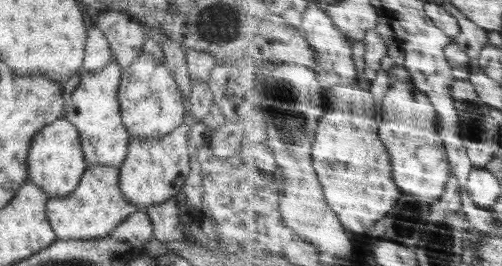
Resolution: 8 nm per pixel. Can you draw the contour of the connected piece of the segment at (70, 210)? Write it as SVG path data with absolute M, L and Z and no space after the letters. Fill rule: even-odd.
M89 165L71 194L48 199L45 212L58 240L105 238L121 221L141 209L123 197L119 174L119 168L115 166Z

